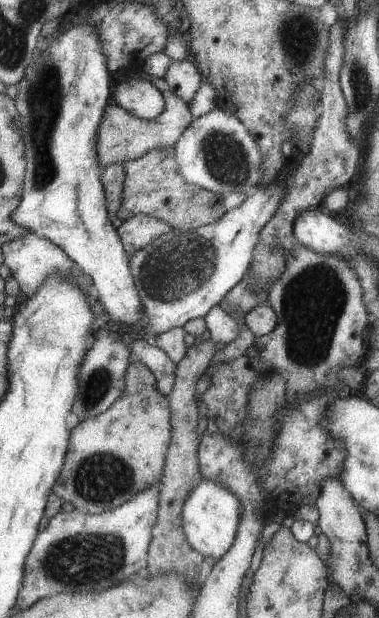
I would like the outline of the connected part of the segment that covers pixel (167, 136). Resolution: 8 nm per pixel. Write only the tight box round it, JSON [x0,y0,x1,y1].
[97,77,193,169]

